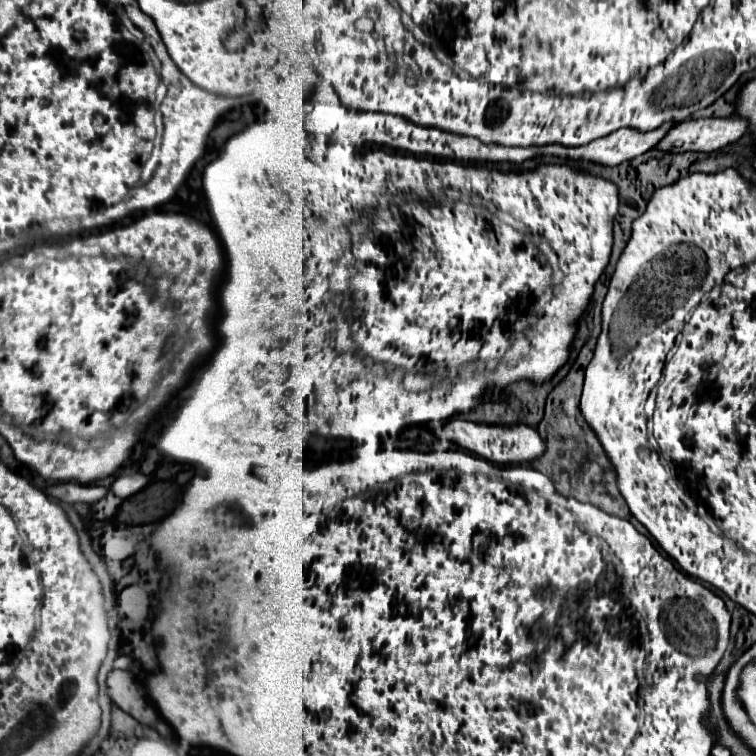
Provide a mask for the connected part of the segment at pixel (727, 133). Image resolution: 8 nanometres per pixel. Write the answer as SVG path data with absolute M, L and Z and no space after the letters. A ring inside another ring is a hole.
M740 118L684 120L678 122L678 126L672 126L654 148L670 152L672 144L680 142L676 152L714 152L744 136L744 124L746 122Z

